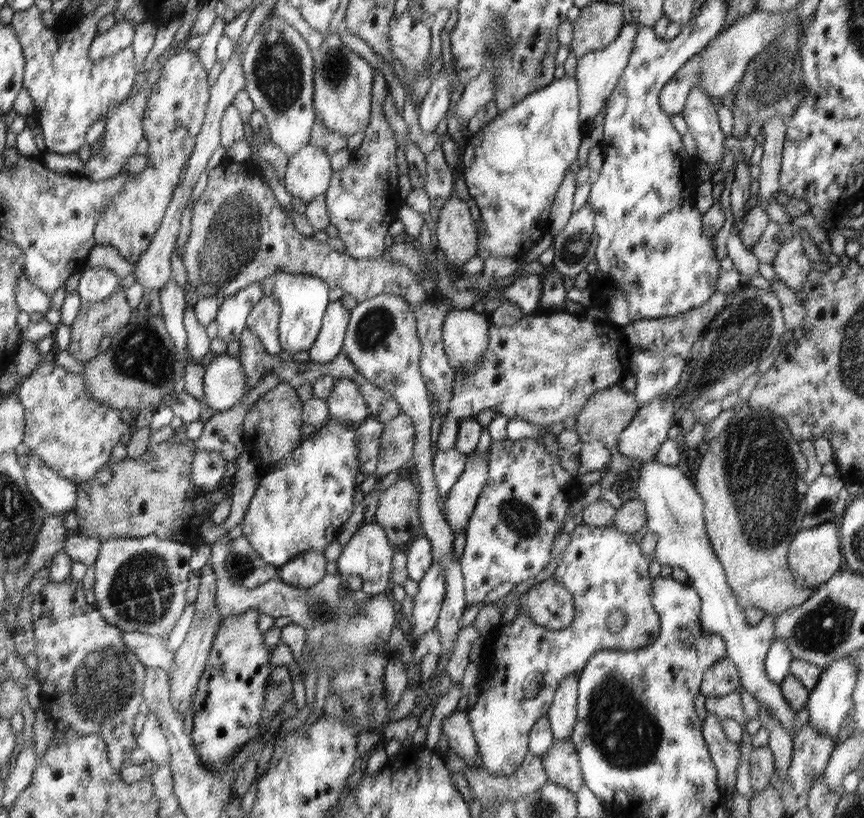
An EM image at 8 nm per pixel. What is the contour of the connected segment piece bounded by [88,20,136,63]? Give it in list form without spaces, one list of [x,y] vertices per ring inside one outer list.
[[[124,20],[116,23],[110,30],[105,30],[94,37],[91,42],[88,57],[92,63],[107,57],[114,57],[132,44],[136,24]]]

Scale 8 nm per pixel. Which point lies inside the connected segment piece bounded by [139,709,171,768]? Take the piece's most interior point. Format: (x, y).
(152, 740)

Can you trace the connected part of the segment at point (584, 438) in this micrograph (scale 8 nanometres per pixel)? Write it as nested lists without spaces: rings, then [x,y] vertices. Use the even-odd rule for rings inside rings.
[[[621,385],[606,388],[596,392],[584,405],[583,411],[575,416],[575,431],[583,443],[602,441],[606,448],[616,452],[619,437],[634,422],[635,415],[639,413],[640,404],[631,393]]]

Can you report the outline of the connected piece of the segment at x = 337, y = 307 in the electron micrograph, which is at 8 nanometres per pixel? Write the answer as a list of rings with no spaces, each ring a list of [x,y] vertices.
[[[341,300],[331,302],[323,319],[318,342],[308,349],[310,362],[328,364],[342,352],[349,316],[350,310],[342,305]]]

